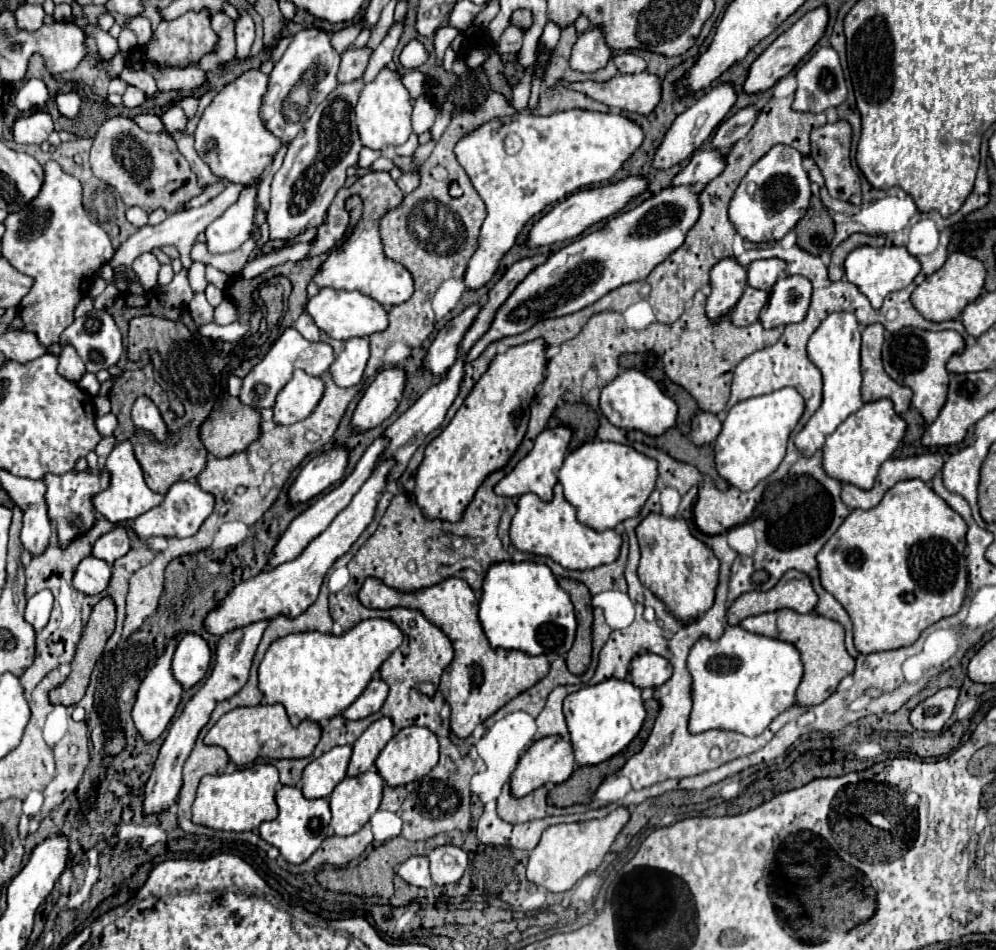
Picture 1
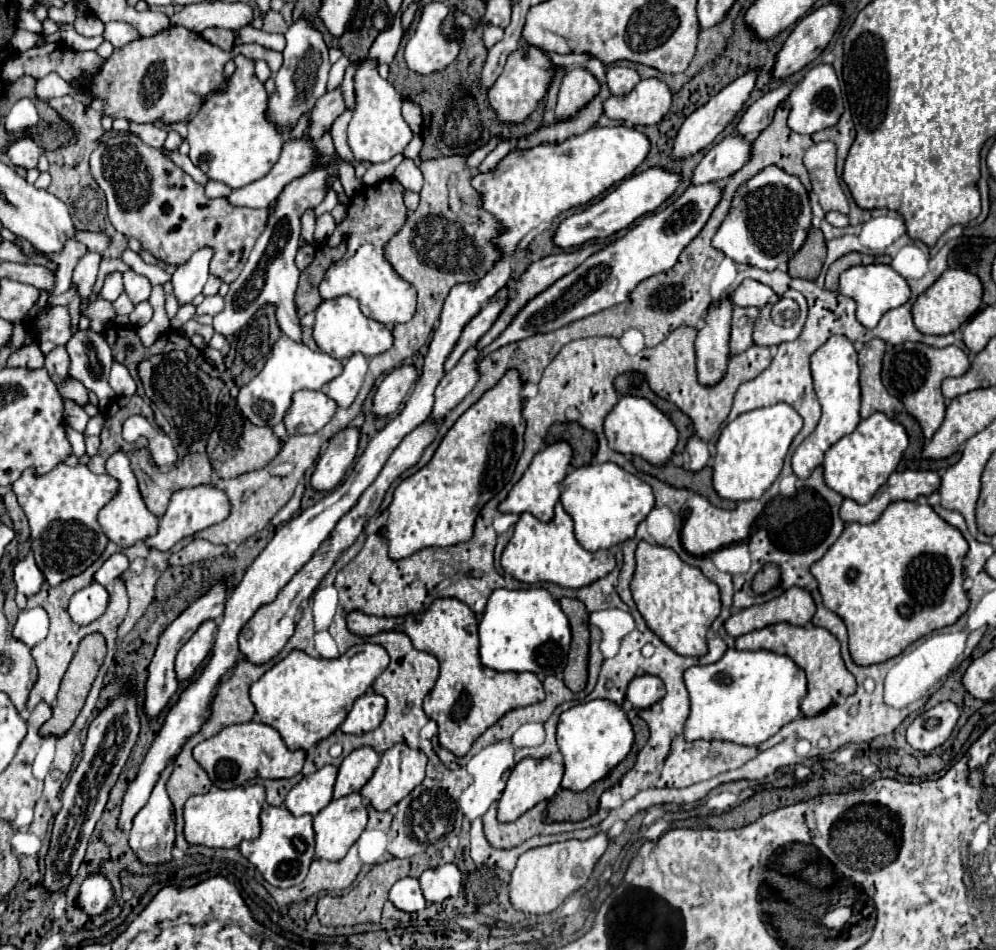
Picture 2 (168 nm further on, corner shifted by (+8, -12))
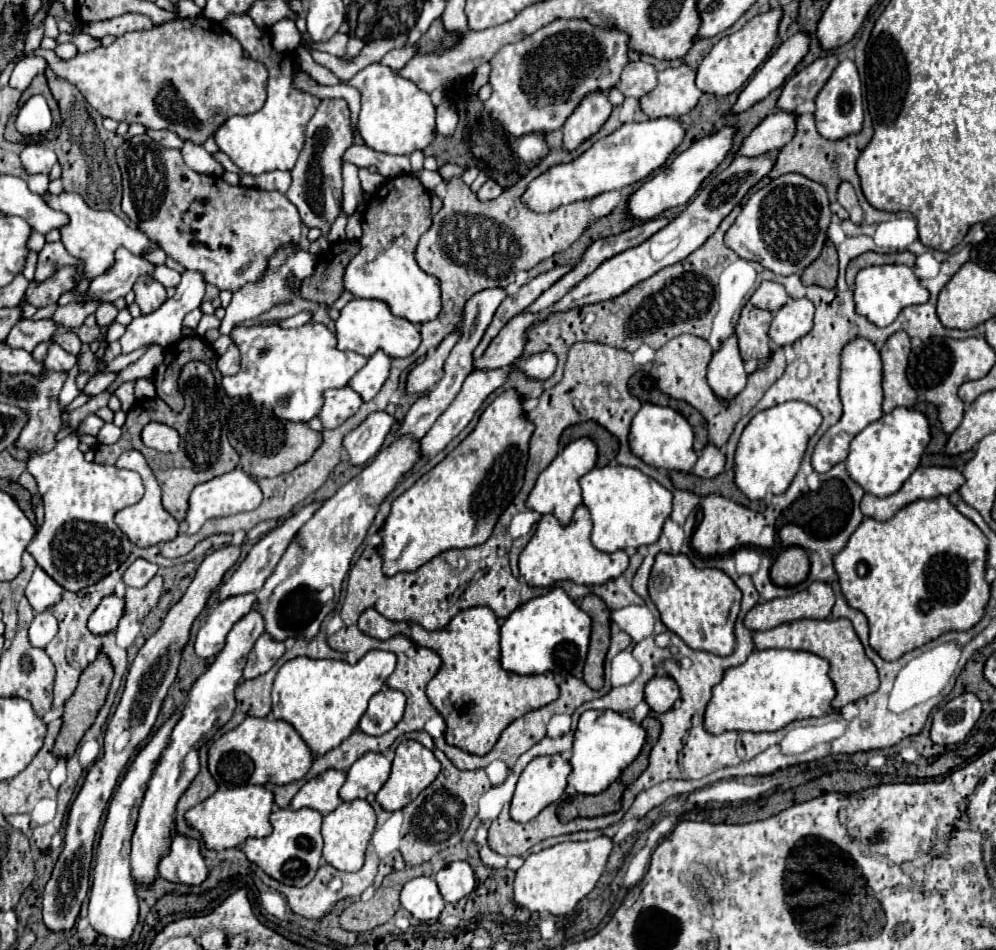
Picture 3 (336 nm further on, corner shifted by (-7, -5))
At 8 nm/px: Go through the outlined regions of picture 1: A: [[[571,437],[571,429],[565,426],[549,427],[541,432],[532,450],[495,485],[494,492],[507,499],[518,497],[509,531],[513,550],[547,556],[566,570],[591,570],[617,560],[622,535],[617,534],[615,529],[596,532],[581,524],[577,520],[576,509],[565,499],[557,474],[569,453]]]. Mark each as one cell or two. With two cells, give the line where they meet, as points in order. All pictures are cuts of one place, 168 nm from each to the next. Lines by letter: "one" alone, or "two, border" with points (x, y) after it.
A: two, border (557, 482), (548, 501), (532, 492), (518, 497)

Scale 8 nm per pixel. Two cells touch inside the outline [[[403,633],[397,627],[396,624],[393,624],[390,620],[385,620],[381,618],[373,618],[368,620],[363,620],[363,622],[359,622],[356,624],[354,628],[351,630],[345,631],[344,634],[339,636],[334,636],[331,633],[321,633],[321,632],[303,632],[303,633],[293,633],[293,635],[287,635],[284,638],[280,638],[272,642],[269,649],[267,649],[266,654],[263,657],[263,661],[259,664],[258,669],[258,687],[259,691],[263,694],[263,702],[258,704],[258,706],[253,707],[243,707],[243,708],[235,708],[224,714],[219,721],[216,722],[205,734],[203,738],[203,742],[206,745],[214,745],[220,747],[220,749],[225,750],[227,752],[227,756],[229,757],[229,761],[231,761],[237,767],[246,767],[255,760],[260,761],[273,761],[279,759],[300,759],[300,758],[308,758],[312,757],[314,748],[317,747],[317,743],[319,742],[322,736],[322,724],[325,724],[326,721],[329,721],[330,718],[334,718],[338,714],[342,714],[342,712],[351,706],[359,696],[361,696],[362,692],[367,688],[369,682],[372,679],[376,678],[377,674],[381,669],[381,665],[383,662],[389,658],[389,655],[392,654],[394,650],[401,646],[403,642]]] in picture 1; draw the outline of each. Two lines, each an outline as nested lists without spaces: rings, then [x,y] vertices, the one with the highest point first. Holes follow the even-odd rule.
[[[373,618],[359,622],[354,628],[339,636],[312,631],[293,633],[275,640],[258,667],[258,687],[263,694],[263,702],[269,705],[283,705],[293,726],[298,726],[303,720],[310,720],[321,726],[330,718],[342,714],[361,696],[369,682],[379,674],[383,662],[401,646],[403,637],[401,630],[390,620]]]
[[[262,702],[258,706],[235,708],[224,714],[219,721],[216,722],[205,734],[203,742],[206,745],[214,745],[227,752],[229,761],[237,767],[246,767],[255,760],[273,761],[279,759],[300,759],[312,757],[314,748],[317,747],[322,736],[322,727],[310,722],[310,720],[303,720],[298,726],[291,725],[291,721],[285,713],[285,709],[281,704],[269,705]]]

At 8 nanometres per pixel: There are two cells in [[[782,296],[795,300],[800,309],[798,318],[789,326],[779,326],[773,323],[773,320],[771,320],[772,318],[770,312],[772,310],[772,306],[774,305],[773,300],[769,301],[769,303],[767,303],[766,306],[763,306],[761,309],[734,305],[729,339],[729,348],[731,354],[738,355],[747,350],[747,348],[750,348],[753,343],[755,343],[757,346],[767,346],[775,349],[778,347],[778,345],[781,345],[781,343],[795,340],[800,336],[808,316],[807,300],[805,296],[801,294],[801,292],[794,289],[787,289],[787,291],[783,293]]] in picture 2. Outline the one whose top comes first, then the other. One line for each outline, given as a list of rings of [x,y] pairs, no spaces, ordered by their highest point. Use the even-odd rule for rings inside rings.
[[[787,289],[783,293],[784,297],[789,297],[798,304],[800,313],[798,318],[789,326],[779,326],[771,320],[771,308],[774,305],[773,300],[760,309],[759,317],[755,319],[752,338],[757,346],[770,347],[775,349],[783,342],[789,342],[798,338],[804,328],[808,316],[808,303],[798,290]]]
[[[734,305],[729,348],[731,354],[740,354],[753,344],[753,328],[760,309]]]

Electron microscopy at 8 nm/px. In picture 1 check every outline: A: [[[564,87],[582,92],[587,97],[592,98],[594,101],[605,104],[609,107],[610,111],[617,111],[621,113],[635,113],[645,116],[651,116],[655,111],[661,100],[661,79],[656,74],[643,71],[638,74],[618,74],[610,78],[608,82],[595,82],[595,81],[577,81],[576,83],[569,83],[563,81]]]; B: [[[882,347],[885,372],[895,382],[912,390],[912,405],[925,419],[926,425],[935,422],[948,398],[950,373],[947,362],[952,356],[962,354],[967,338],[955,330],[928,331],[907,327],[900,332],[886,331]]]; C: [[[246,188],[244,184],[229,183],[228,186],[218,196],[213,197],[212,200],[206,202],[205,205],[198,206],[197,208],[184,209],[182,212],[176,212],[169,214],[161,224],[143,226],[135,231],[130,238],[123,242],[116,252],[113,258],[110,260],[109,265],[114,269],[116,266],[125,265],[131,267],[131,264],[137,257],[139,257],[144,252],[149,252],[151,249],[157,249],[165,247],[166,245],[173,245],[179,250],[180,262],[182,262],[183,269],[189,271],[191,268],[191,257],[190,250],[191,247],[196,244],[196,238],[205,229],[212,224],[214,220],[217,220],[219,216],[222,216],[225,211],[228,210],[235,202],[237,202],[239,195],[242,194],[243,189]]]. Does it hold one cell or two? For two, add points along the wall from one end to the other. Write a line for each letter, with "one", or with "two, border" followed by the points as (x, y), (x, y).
A: one
B: one
C: one

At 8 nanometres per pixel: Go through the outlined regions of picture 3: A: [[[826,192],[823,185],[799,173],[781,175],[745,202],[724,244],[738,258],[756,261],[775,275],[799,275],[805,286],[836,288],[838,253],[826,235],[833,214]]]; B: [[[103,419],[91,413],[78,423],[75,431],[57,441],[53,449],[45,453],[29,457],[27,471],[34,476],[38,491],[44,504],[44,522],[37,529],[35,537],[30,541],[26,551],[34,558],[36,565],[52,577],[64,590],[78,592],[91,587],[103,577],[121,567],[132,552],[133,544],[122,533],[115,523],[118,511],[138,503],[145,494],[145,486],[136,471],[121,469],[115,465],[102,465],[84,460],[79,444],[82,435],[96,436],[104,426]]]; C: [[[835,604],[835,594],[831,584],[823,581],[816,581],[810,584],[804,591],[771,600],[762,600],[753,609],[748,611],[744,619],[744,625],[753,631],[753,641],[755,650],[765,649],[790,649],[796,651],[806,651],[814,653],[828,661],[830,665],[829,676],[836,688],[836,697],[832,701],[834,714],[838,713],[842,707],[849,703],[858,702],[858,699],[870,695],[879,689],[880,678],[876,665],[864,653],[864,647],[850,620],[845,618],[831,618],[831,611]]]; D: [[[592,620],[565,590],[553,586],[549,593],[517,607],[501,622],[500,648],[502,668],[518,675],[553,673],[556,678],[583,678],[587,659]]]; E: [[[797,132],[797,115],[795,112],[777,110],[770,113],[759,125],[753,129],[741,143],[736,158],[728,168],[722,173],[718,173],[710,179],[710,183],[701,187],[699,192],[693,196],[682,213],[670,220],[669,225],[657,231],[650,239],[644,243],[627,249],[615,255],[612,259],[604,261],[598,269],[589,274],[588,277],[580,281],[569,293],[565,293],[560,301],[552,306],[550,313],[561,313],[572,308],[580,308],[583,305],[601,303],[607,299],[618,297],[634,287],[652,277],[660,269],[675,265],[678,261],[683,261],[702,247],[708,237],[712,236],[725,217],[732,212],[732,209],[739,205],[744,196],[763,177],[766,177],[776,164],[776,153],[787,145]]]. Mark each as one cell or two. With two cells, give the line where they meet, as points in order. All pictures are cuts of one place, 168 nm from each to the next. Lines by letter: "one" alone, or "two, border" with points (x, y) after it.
A: two, border (827, 239), (823, 243), (819, 255), (801, 273), (801, 276)
B: one
C: two, border (830, 618), (800, 618), (765, 630), (753, 632)
D: one
E: two, border (775, 154), (762, 152), (755, 156), (737, 156)

